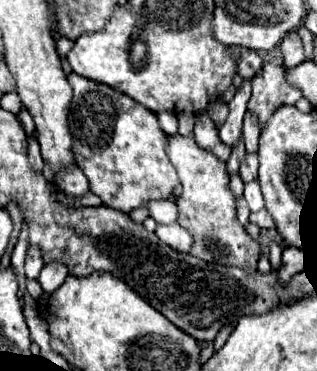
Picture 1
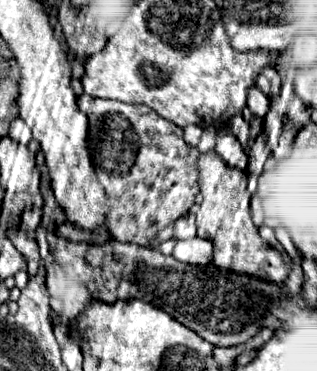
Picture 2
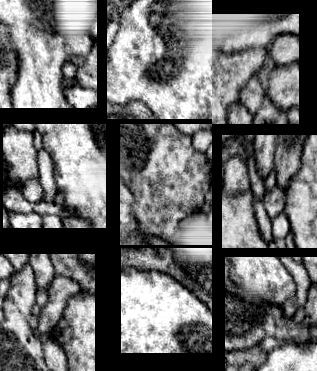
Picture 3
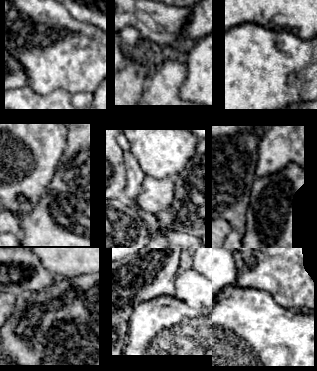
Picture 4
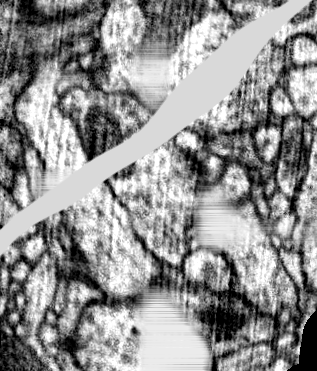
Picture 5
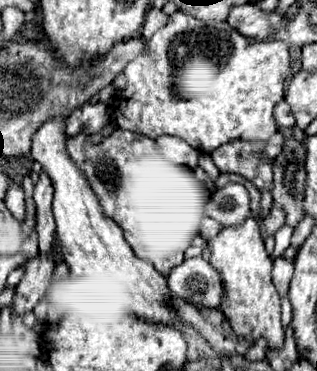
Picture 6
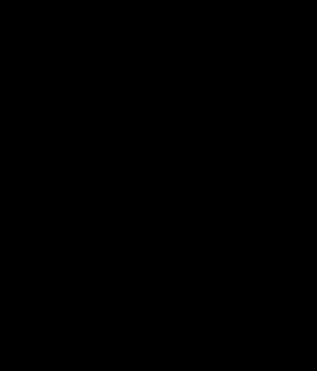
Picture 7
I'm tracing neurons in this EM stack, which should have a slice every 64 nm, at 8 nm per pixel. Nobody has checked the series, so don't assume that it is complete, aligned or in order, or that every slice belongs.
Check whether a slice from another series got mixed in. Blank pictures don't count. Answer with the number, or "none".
4

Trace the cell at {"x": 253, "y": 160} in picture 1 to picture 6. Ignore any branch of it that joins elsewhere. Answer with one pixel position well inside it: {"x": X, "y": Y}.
{"x": 270, "y": 225}

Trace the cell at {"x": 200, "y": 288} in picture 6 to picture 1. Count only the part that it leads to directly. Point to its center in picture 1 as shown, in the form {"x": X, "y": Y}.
{"x": 175, "y": 237}

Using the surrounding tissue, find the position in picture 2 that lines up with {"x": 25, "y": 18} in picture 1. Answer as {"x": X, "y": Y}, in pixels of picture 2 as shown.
{"x": 34, "y": 44}

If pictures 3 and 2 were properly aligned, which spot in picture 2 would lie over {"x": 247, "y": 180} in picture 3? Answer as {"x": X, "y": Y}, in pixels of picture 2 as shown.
{"x": 243, "y": 165}

